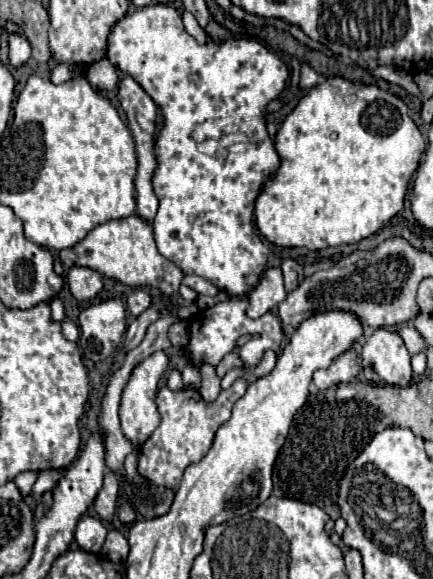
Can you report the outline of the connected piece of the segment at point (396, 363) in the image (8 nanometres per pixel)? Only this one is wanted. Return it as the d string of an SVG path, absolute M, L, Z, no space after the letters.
M378 328L362 348L362 374L368 382L408 386L412 380L410 354L398 332Z

